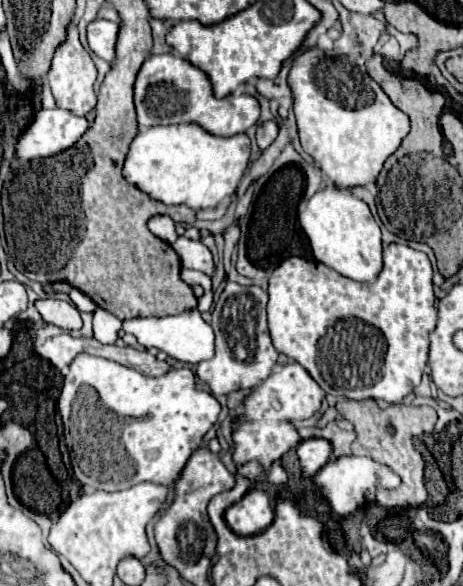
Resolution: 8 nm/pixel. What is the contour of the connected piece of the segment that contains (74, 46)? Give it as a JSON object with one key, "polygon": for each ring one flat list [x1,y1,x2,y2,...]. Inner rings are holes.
{"polygon":[[70,24,68,38,56,50,56,58,52,60,52,70,48,72,48,82,56,100,56,106,62,110,68,110,76,116,86,116,96,106,96,94,94,94,94,82,96,82,96,66,90,58,90,54,82,48,78,38,78,28]]}

